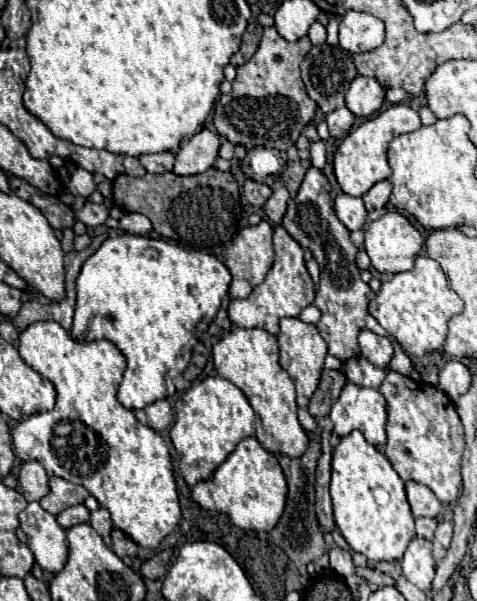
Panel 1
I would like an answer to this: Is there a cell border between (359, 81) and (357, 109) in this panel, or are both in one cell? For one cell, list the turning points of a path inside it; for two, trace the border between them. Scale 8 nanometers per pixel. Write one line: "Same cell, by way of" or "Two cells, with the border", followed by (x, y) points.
Same cell, by way of (357, 107)

